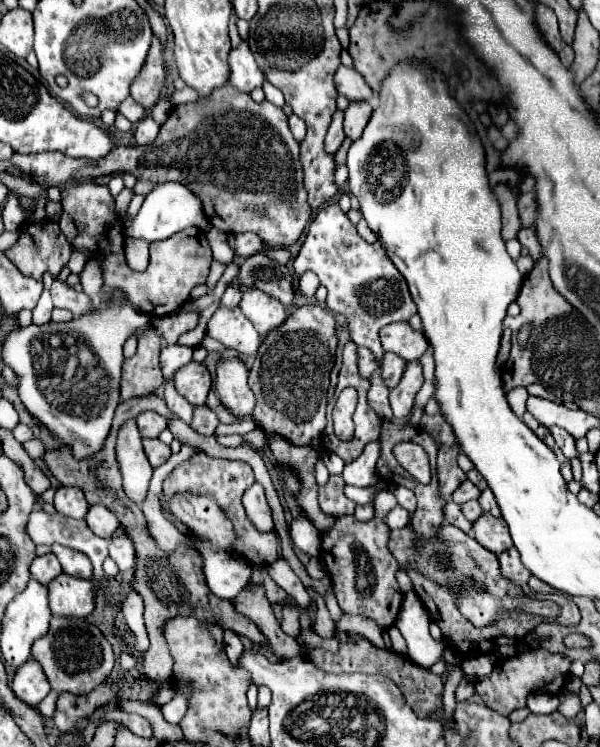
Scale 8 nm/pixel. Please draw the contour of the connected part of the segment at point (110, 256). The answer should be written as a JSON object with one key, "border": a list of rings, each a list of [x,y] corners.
{"border":[[[81,182],[61,190],[63,194],[63,214],[59,220],[61,232],[73,248],[85,250],[89,256],[99,252],[103,256],[103,302],[109,300],[113,290],[123,290],[127,300],[155,316],[167,316],[189,300],[189,292],[197,284],[205,284],[211,262],[211,248],[207,236],[199,228],[187,228],[173,234],[167,240],[151,244],[151,262],[145,272],[135,272],[127,266],[123,254],[123,224],[115,216],[115,200],[107,186],[95,182]]]}

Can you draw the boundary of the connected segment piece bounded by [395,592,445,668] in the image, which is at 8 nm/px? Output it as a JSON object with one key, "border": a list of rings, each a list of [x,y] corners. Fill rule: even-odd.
{"border":[[[407,592],[399,618],[395,622],[407,642],[407,654],[419,666],[433,666],[442,657],[445,646],[429,634],[429,614],[415,592]]]}

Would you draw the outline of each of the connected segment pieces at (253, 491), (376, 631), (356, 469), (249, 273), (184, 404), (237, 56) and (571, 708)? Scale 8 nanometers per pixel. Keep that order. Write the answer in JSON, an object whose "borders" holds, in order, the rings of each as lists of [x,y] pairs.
{"borders":[[[[257,482],[243,494],[243,506],[247,510],[247,516],[255,522],[255,526],[263,532],[273,530],[273,518],[271,518],[271,508],[265,500],[265,490]]],[[[341,614],[341,618],[335,622],[337,632],[353,632],[353,634],[363,634],[369,642],[373,642],[377,648],[385,648],[381,628],[375,626],[373,620],[362,615]]],[[[373,442],[363,450],[359,460],[355,460],[353,464],[345,464],[345,470],[341,474],[345,484],[371,486],[371,484],[375,484],[379,480],[377,470],[375,470],[375,462],[379,458],[379,448],[381,448],[379,442]]],[[[253,254],[241,264],[237,282],[245,288],[259,288],[279,302],[283,302],[287,308],[295,302],[295,288],[293,288],[293,276],[287,266],[267,258],[265,254]]],[[[171,380],[165,386],[165,402],[167,402],[167,408],[177,418],[181,418],[183,422],[191,422],[191,418],[193,418],[193,406],[173,388],[173,382]]],[[[241,42],[239,46],[233,48],[233,52],[229,56],[229,66],[231,66],[229,84],[233,84],[235,88],[239,88],[243,92],[251,92],[251,90],[263,86],[265,76],[259,70],[255,56],[247,42]]],[[[561,690],[561,692],[557,694],[557,698],[559,698],[559,708],[557,708],[557,710],[559,710],[563,716],[571,718],[571,716],[579,714],[581,704],[579,704],[577,694],[571,694],[571,692],[567,692],[567,690]]]]}

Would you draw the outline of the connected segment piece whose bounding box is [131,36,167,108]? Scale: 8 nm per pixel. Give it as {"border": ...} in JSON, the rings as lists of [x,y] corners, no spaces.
{"border":[[[153,36],[147,60],[135,80],[131,82],[131,96],[145,108],[151,108],[163,90],[165,84],[165,60],[163,60],[163,44],[157,36]]]}

